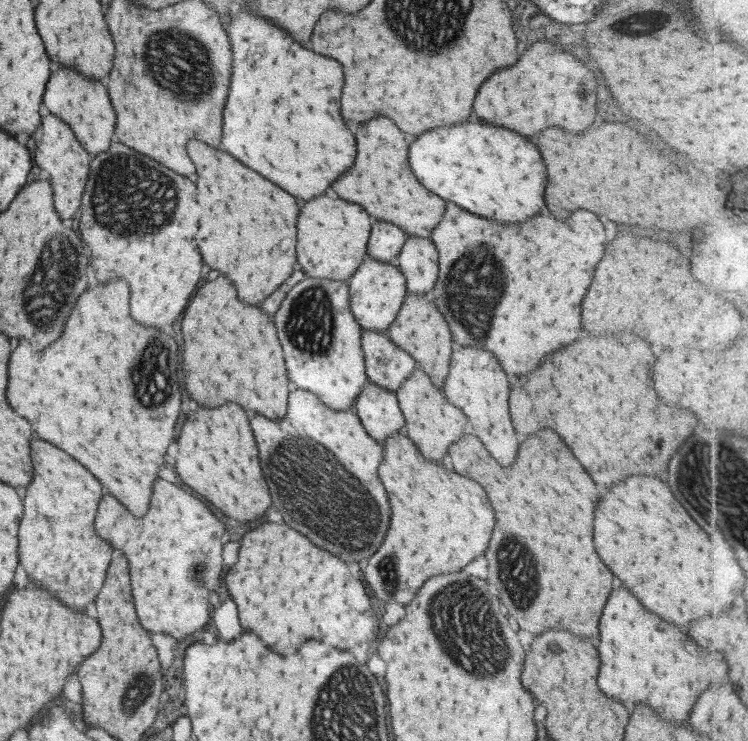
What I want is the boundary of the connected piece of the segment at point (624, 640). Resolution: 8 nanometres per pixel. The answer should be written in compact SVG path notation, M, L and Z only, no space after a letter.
M618 588L610 594L600 618L600 640L598 650L604 664L598 676L600 690L624 704L644 702L670 724L686 722L702 690L708 690L712 684L720 686L730 678L728 660L722 652L702 650L676 626L646 612L638 598L626 588Z

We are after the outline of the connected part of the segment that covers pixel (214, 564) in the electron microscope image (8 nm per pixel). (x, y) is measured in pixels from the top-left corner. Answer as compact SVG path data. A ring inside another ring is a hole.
M160 478L154 482L150 512L146 514L144 520L134 518L120 502L116 502L114 496L106 494L98 506L96 530L98 530L98 536L102 536L114 548L120 548L124 552L124 556L128 558L136 614L140 618L140 624L150 634L170 634L176 640L186 640L192 638L194 632L198 632L200 628L204 628L208 624L210 594L216 592L216 588L220 586L220 576L224 572L222 536L224 536L226 528L224 528L224 524L220 524L220 520L210 512L210 508L204 502L200 502L192 494L188 494L182 488Z

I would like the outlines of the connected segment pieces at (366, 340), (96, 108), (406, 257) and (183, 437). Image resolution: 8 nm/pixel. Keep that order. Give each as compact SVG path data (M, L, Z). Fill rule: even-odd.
M363 330L361 345L365 352L367 380L386 390L391 390L391 392L396 392L407 381L413 370L418 367L417 362L403 348L391 341L387 331L374 332L373 330Z
M56 70L46 86L44 106L48 106L52 114L58 114L70 126L82 148L90 155L102 154L110 148L116 126L116 114L102 82L90 82L74 70Z
M409 236L397 256L396 265L406 278L409 294L427 294L438 280L438 251L430 238Z
M238 404L220 406L216 410L202 410L186 418L178 438L176 470L184 484L204 496L214 508L238 522L252 522L266 514L272 498L260 470L256 442L250 430L248 416Z

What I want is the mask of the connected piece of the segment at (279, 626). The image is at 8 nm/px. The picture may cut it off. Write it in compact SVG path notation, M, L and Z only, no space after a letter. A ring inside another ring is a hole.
M270 522L260 524L244 536L238 560L240 562L236 562L226 574L226 586L238 606L242 628L258 634L266 648L284 656L290 650L298 650L310 638L340 650L350 650L356 644L376 640L380 624L364 584L350 574L348 566L340 558L314 546L302 534L290 530L290 526Z

